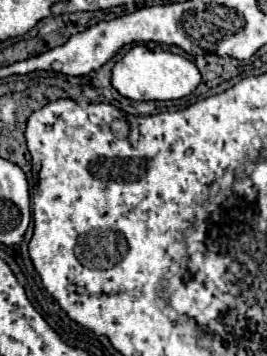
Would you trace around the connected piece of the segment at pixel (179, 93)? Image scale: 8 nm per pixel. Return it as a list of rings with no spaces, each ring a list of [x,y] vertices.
[[[144,44],[134,46],[112,68],[112,86],[130,100],[176,100],[192,94],[198,84],[200,72],[192,60],[168,50],[150,50]]]

